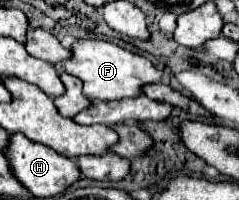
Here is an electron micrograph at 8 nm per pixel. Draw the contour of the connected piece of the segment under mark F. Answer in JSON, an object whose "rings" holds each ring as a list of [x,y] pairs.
{"rings":[[[77,39],[69,51],[71,57],[67,61],[59,61],[55,69],[79,77],[83,81],[83,95],[91,101],[135,97],[141,95],[143,85],[161,81],[161,71],[149,59],[103,39]]]}

